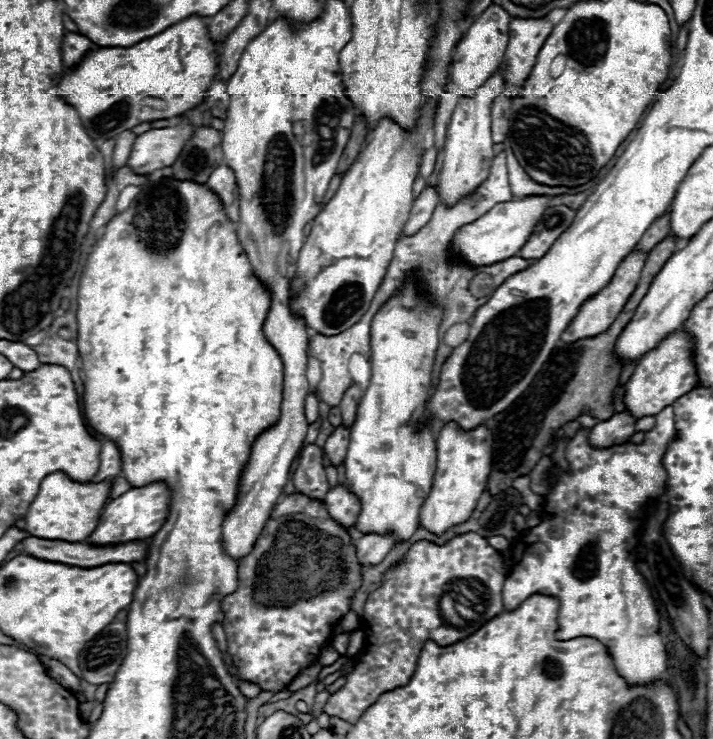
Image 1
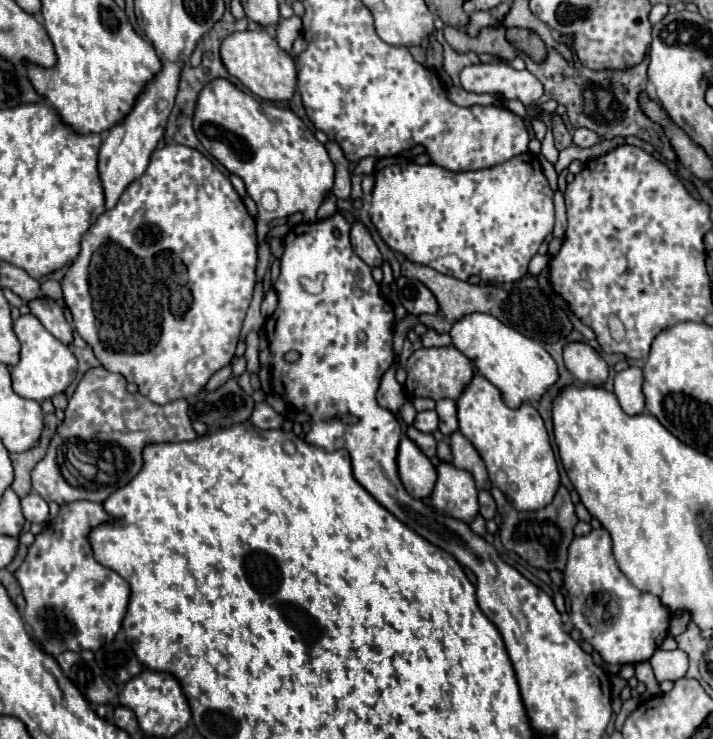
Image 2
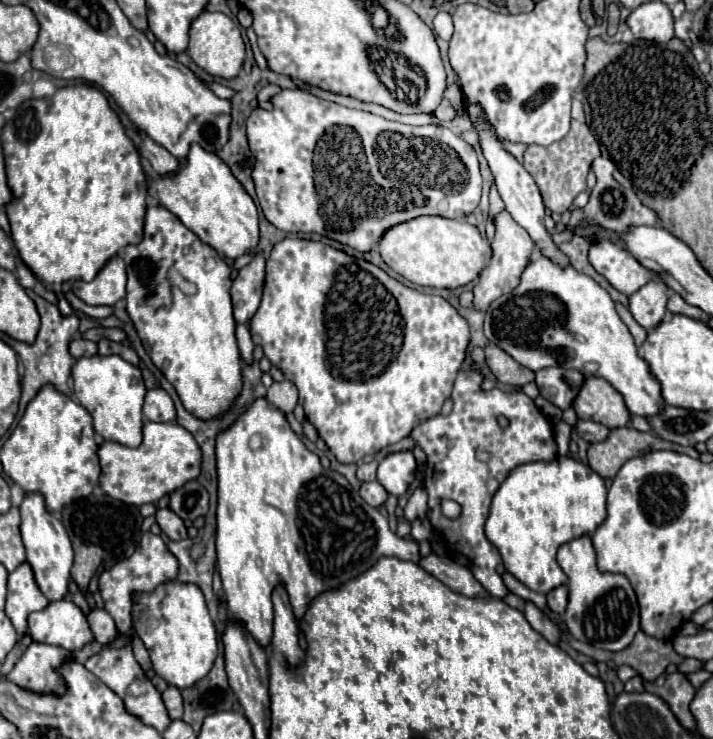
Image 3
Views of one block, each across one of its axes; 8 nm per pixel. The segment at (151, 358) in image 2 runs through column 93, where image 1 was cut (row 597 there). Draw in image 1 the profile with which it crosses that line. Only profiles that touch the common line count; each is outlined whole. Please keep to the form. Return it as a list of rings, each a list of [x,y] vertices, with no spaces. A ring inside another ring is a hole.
[[[302,494],[280,498],[254,550],[240,560],[238,590],[222,600],[228,654],[238,668],[238,676],[260,684],[262,690],[286,690],[292,678],[318,660],[320,648],[332,640],[332,626],[348,612],[350,596],[360,586],[360,580],[362,570],[356,560],[354,544],[346,528],[326,516],[322,502],[314,502]]]

